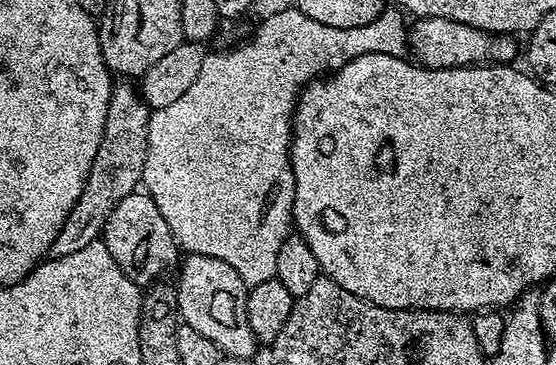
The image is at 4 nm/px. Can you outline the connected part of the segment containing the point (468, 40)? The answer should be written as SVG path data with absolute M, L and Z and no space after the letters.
M426 16L412 21L407 32L407 48L416 63L427 68L472 68L483 64L512 65L517 56L517 44L512 35L484 32L475 26L447 18Z

